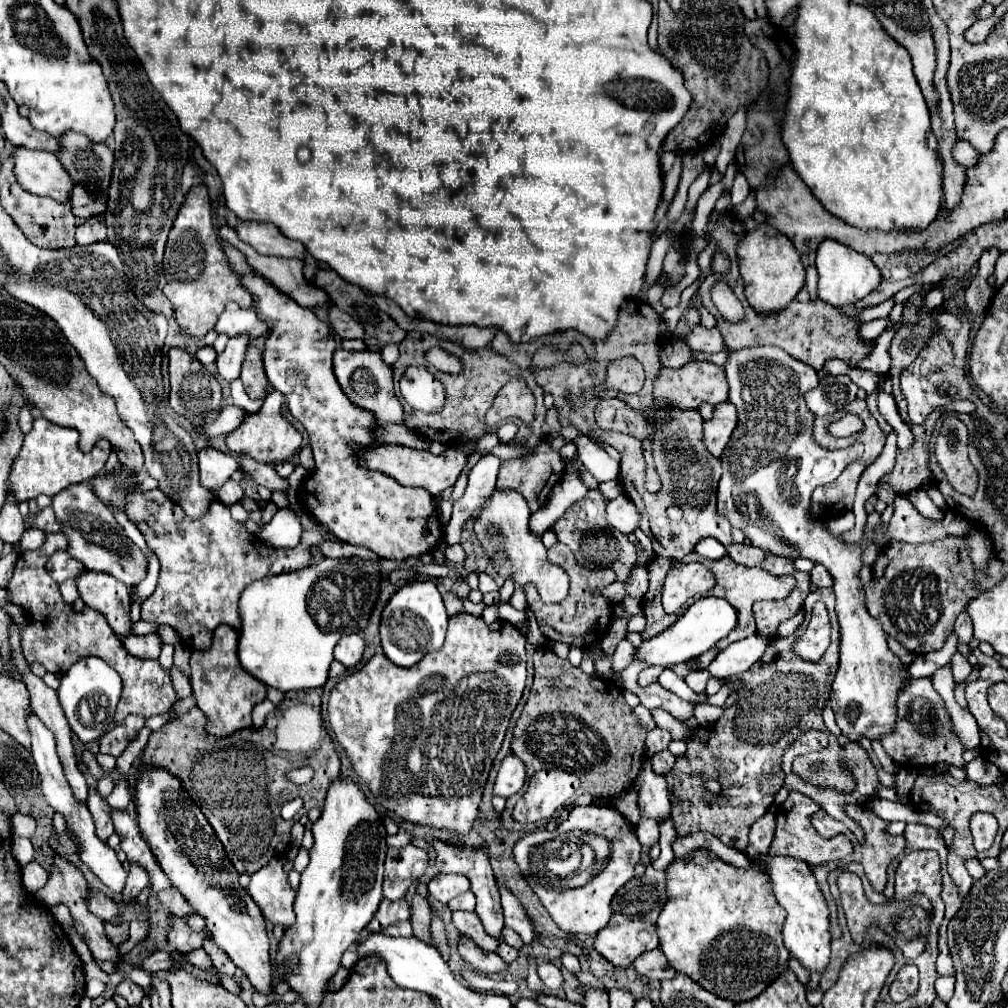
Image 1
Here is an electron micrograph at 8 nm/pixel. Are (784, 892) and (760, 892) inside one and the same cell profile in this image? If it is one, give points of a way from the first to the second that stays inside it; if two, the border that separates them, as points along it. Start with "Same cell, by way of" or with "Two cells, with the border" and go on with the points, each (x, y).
Two cells, with the border (752, 866), (765, 874), (777, 903), (782, 907), (782, 910), (786, 911), (782, 934), (786, 950), (789, 950), (791, 958)

